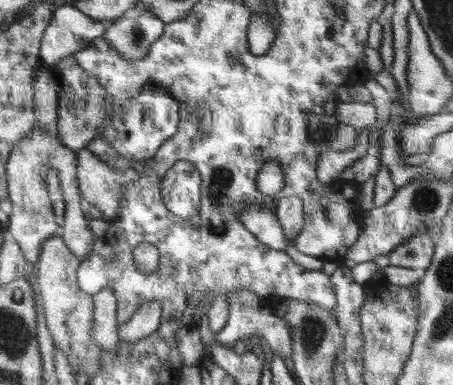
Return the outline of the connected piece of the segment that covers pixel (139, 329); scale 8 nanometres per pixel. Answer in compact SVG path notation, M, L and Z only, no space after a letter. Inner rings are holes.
M149 301L139 306L133 316L118 326L121 341L141 340L159 328L162 317L162 303Z

